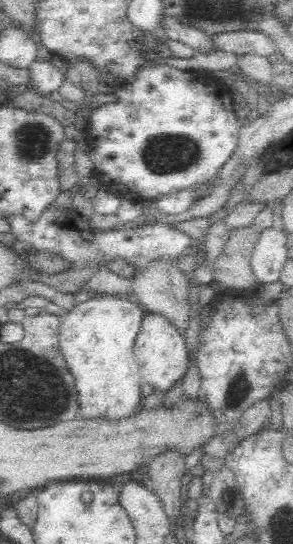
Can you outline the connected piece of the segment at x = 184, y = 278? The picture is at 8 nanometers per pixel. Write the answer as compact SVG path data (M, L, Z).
M163 254L149 260L147 266L140 269L139 274L134 277L132 284L132 291L138 296L137 301L145 307L147 312L163 315L182 331L185 331L189 322L191 308L189 307L188 293L191 290L188 274L179 268L178 258Z

